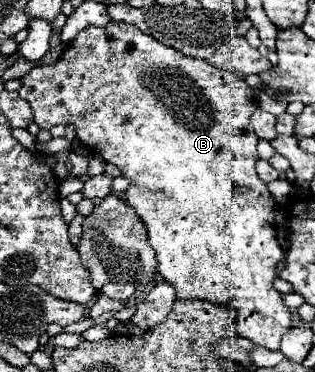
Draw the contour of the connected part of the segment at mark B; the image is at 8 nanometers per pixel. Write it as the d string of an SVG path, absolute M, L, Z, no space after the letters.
M110 23L106 27L88 27L74 41L70 41L60 55L58 63L54 65L42 65L34 67L28 75L22 77L22 87L18 89L20 97L30 103L34 111L34 123L40 129L52 129L56 125L74 125L78 133L78 141L90 151L90 153L102 153L102 159L106 163L112 163L120 169L120 173L130 179L130 187L124 193L126 205L130 205L142 223L146 225L148 231L148 241L156 251L156 259L160 263L158 271L160 275L176 287L176 297L178 299L202 299L218 305L228 305L234 309L232 325L230 331L234 337L244 337L250 339L254 345L276 351L280 347L280 337L292 327L292 313L284 305L282 295L274 289L274 279L276 279L276 265L284 259L284 251L276 241L276 225L274 225L274 207L276 201L272 199L266 183L262 183L256 175L254 163L260 159L256 153L258 137L252 131L250 117L258 107L256 97L252 95L250 87L246 85L244 75L230 73L224 69L218 69L202 59L186 57L182 51L176 51L172 47L166 47L164 43L156 41L152 35L140 33L134 25L118 25Z

